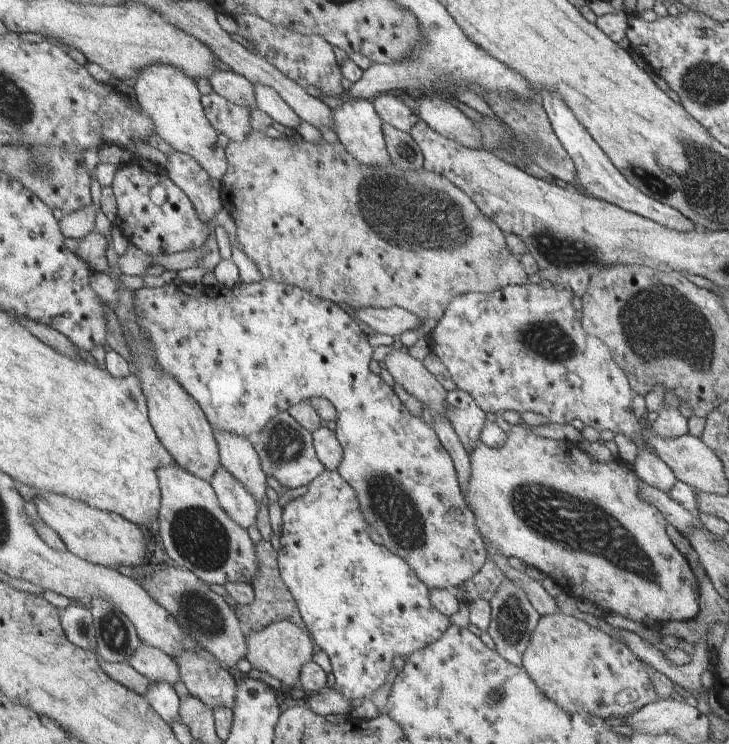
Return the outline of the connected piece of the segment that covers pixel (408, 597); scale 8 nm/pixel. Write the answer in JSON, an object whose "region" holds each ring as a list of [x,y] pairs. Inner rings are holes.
{"region":[[[335,470],[325,471],[320,477],[315,479],[306,488],[306,494],[290,500],[282,512],[282,536],[279,538],[280,547],[279,554],[279,572],[283,584],[287,590],[291,592],[291,596],[297,603],[301,618],[303,619],[304,630],[312,637],[313,643],[324,651],[330,663],[332,663],[331,685],[337,692],[340,692],[346,699],[360,700],[362,698],[370,698],[374,692],[381,688],[387,680],[390,670],[393,668],[394,658],[402,658],[405,660],[415,651],[423,650],[430,644],[436,643],[444,632],[448,631],[451,623],[448,617],[432,605],[431,590],[419,580],[414,570],[402,557],[392,553],[390,549],[383,545],[374,544],[370,539],[370,525],[360,508],[358,496],[352,486]]]}

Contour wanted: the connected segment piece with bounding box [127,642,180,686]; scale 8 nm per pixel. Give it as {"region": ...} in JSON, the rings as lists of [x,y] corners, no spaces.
{"region":[[[141,642],[127,662],[149,681],[165,681],[173,686],[180,680],[179,666],[175,664],[175,660],[157,647]]]}

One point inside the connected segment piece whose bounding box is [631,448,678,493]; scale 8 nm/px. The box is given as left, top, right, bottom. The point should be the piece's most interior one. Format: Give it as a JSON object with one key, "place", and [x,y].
{"place":[649,468]}

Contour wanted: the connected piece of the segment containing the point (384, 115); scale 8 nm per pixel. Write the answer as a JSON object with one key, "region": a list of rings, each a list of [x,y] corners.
{"region":[[[384,93],[376,96],[372,102],[383,122],[402,132],[409,132],[420,119],[416,109],[409,108],[394,95]]]}

